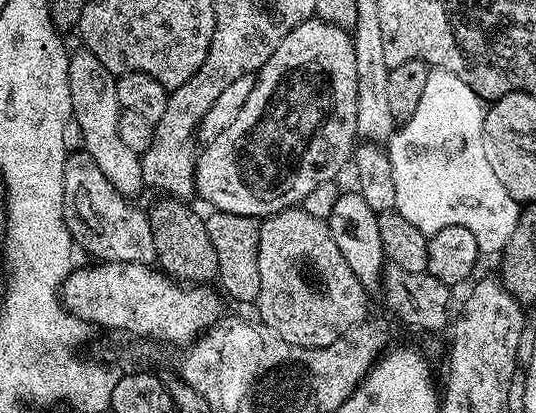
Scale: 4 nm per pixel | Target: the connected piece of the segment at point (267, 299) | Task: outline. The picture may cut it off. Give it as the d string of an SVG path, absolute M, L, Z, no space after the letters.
M301 205L295 207L286 207L283 211L276 211L274 215L264 216L259 223L259 297L255 300L255 308L259 314L260 322L269 327L279 337L283 337L283 341L287 341L291 345L299 345L300 347L326 347L331 345L331 341L335 341L344 331L350 331L359 323L366 322L367 315L365 310L368 309L369 303L365 300L367 289L359 281L359 277L355 277L355 273L351 269L351 265L347 265L343 253L339 253L339 245L335 245L335 237L331 237L331 229L328 222L323 219L311 217L311 213L304 211Z

